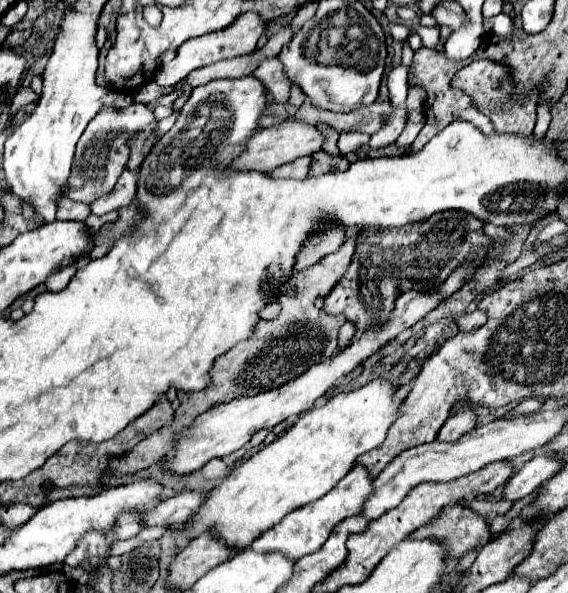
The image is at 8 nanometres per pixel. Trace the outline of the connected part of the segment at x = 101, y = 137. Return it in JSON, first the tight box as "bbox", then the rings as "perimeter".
{"bbox":[65,102,155,204],"perimeter":[[[131,102],[123,110],[103,106],[103,110],[99,110],[99,114],[87,124],[81,140],[77,142],[75,162],[69,182],[65,186],[65,196],[75,202],[91,204],[109,190],[113,190],[129,158],[129,140],[133,140],[139,132],[143,132],[153,120],[155,120],[153,112],[149,110],[147,104],[141,102]]]}

